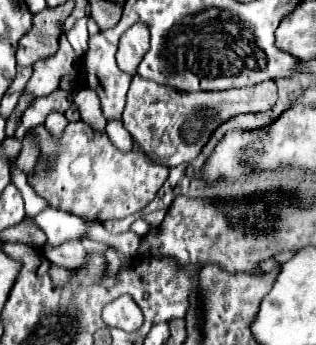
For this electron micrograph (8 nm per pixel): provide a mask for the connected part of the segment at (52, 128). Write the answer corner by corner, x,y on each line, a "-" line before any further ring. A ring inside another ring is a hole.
51,112
51,114
47,114
47,118
45,118
45,126
47,126
47,130
49,130
53,136
57,136
67,124
69,124
69,122
67,122
67,118
65,118
61,112

